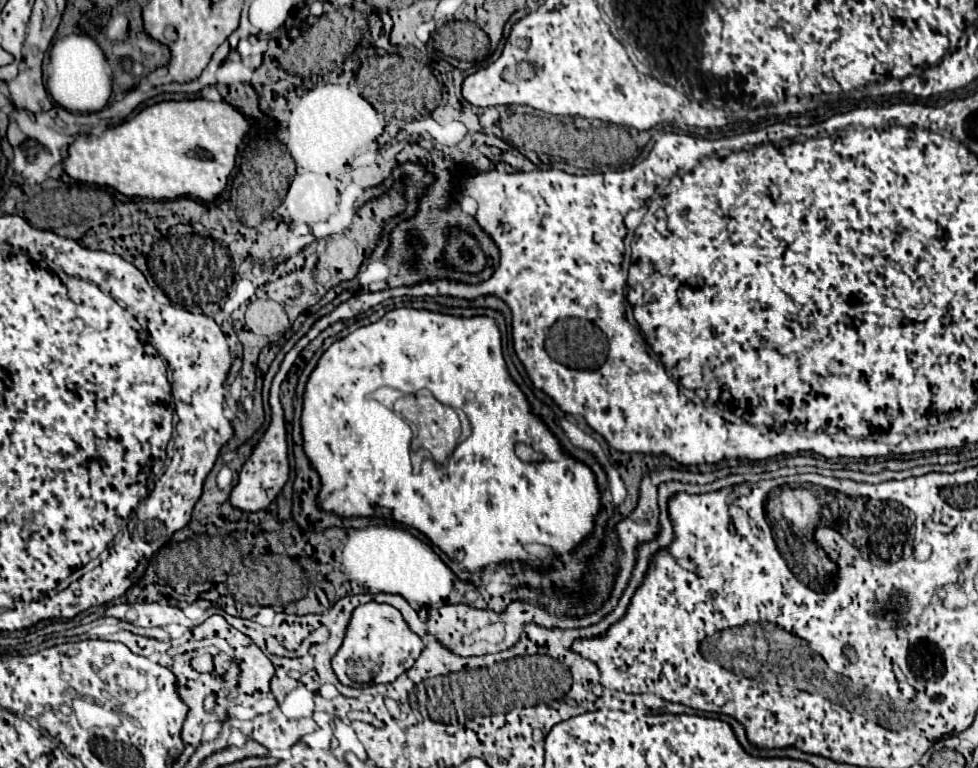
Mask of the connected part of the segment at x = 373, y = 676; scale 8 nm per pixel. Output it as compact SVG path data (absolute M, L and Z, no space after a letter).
M369 602L355 608L343 646L333 658L333 670L345 686L387 684L413 666L423 652L423 640L405 624L401 612L389 604Z

